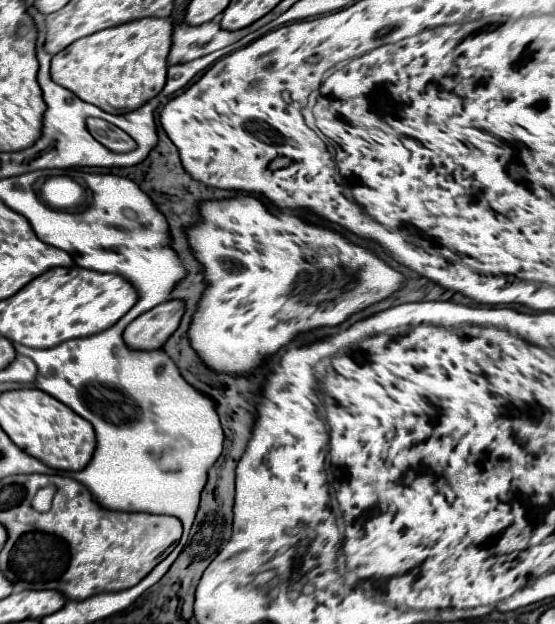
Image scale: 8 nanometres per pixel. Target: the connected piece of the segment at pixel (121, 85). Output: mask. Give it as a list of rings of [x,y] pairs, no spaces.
[[[146,17],[146,19],[136,19],[132,23],[122,23],[118,27],[102,29],[94,35],[82,37],[52,57],[52,81],[70,89],[82,101],[98,105],[100,109],[108,113],[120,115],[120,113],[138,109],[140,105],[156,97],[166,83],[166,67],[168,67],[166,57],[172,47],[172,29],[174,29],[174,23],[170,19]]]

